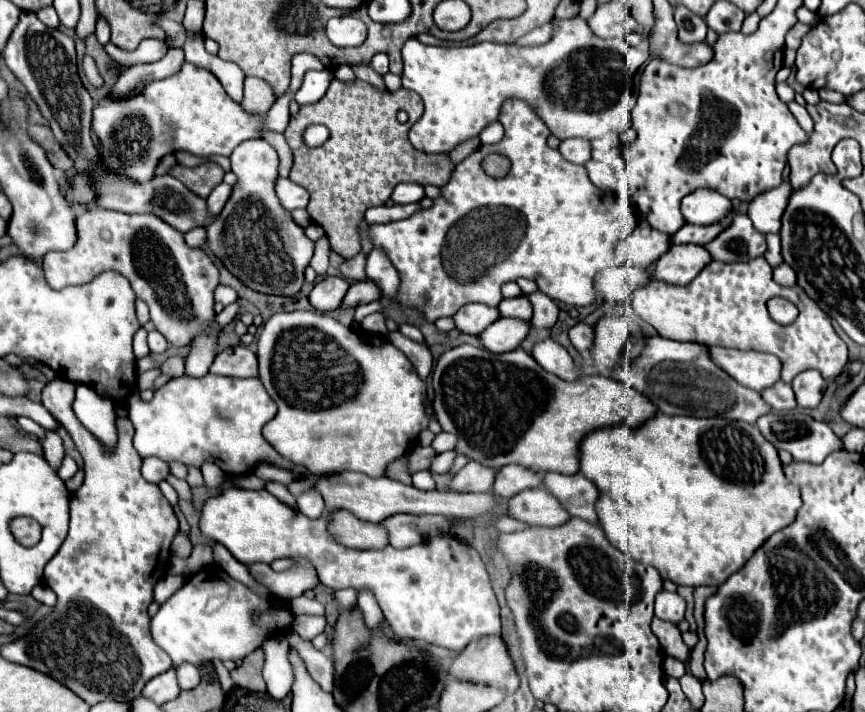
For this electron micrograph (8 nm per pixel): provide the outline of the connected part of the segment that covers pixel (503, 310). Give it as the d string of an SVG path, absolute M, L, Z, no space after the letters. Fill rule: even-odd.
M519 296L513 300L503 300L499 304L499 314L501 318L517 318L517 320L531 320L533 308L529 308L527 296Z

